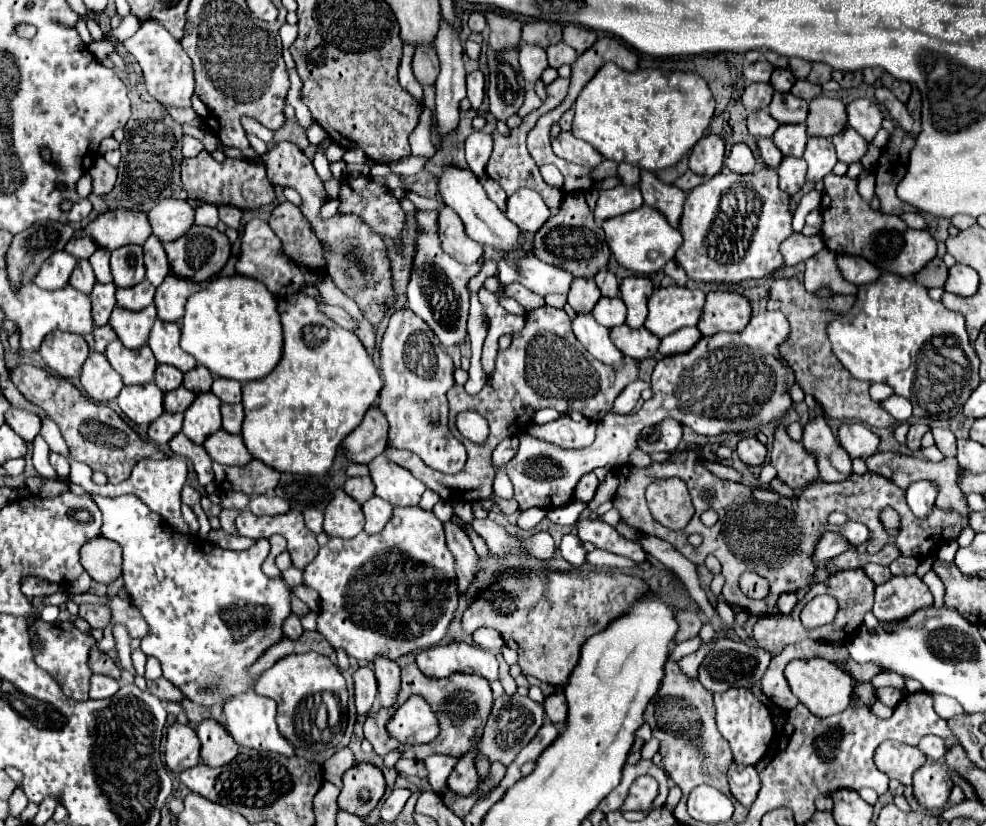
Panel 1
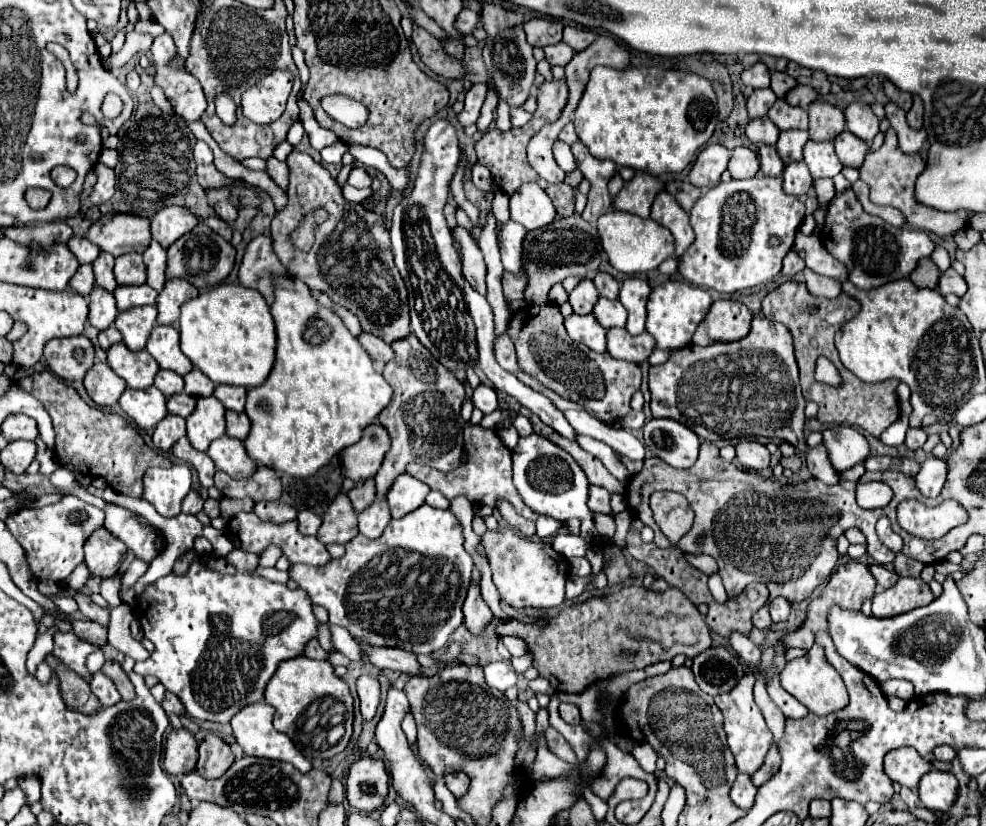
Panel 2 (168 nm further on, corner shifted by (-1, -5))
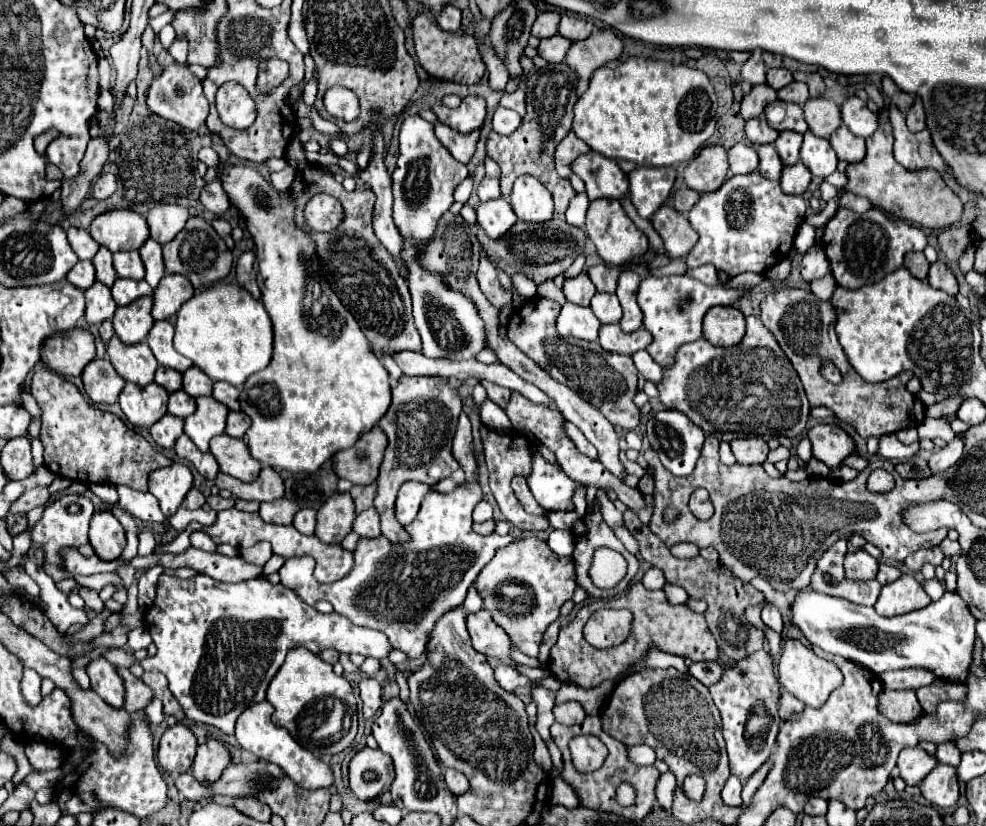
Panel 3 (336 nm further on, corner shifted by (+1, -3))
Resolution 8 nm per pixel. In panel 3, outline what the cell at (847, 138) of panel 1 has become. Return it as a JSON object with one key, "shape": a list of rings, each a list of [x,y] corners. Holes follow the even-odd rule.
{"shape":[[[841,125],[831,137],[831,147],[835,149],[837,157],[847,163],[857,163],[865,157],[865,139],[853,135],[845,125]]]}

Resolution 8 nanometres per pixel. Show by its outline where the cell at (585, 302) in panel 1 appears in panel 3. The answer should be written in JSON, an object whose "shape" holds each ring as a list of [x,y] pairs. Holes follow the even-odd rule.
{"shape":[[[581,273],[573,279],[567,279],[563,283],[563,293],[567,297],[569,303],[575,303],[575,305],[589,305],[591,297],[597,293],[591,279],[587,277],[587,273]]]}

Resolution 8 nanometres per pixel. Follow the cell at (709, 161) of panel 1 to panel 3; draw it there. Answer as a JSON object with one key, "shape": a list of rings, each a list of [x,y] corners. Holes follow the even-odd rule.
{"shape":[[[707,145],[685,167],[685,183],[699,193],[715,191],[723,185],[727,169],[727,151],[721,145]]]}

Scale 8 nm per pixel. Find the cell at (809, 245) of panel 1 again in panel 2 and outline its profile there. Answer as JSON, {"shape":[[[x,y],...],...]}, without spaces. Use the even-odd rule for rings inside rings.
{"shape":[[[789,251],[787,257],[783,259],[781,275],[785,275],[785,277],[793,277],[793,275],[801,273],[803,269],[805,269],[805,265],[803,265],[803,259],[797,255],[797,251]]]}

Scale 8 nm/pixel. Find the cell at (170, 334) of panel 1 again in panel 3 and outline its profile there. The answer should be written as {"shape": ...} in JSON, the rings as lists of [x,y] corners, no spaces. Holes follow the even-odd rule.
{"shape":[[[157,321],[147,335],[147,343],[149,343],[155,359],[159,361],[159,365],[171,367],[171,369],[181,371],[181,373],[193,365],[187,357],[183,357],[175,351],[171,321]]]}

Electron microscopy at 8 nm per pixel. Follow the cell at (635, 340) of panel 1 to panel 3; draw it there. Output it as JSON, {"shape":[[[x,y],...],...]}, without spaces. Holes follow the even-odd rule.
{"shape":[[[601,325],[599,329],[599,345],[605,351],[633,355],[639,349],[645,349],[651,343],[651,333],[647,329],[637,329],[633,333],[625,333],[619,325]]]}

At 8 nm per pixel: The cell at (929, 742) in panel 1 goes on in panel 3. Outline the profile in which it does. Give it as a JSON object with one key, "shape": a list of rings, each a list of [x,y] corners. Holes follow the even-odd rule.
{"shape":[[[943,743],[943,745],[937,745],[937,753],[935,753],[937,761],[939,763],[947,763],[947,765],[953,765],[957,767],[959,765],[959,757],[961,757],[961,751],[953,745],[953,743]]]}

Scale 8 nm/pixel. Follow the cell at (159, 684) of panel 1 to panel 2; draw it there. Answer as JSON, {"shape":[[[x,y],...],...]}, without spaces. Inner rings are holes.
{"shape":[[[165,693],[165,699],[163,699],[163,709],[165,709],[165,713],[169,715],[169,713],[175,713],[175,715],[185,715],[185,709],[183,709],[183,703],[173,695],[173,693]]]}

